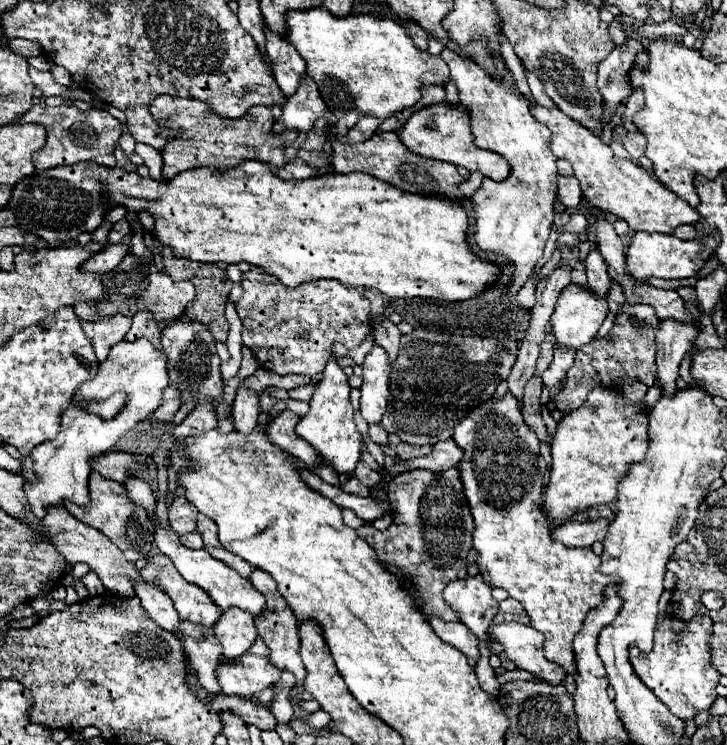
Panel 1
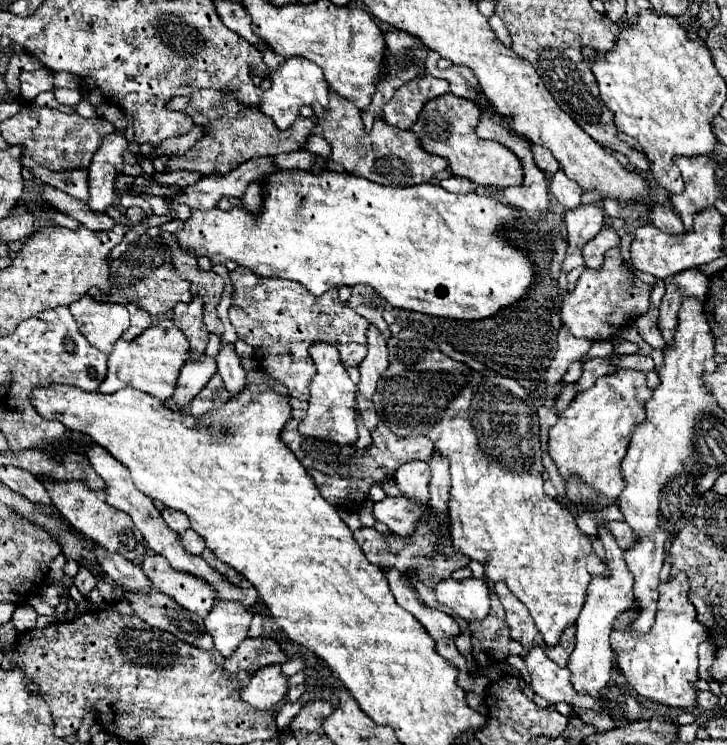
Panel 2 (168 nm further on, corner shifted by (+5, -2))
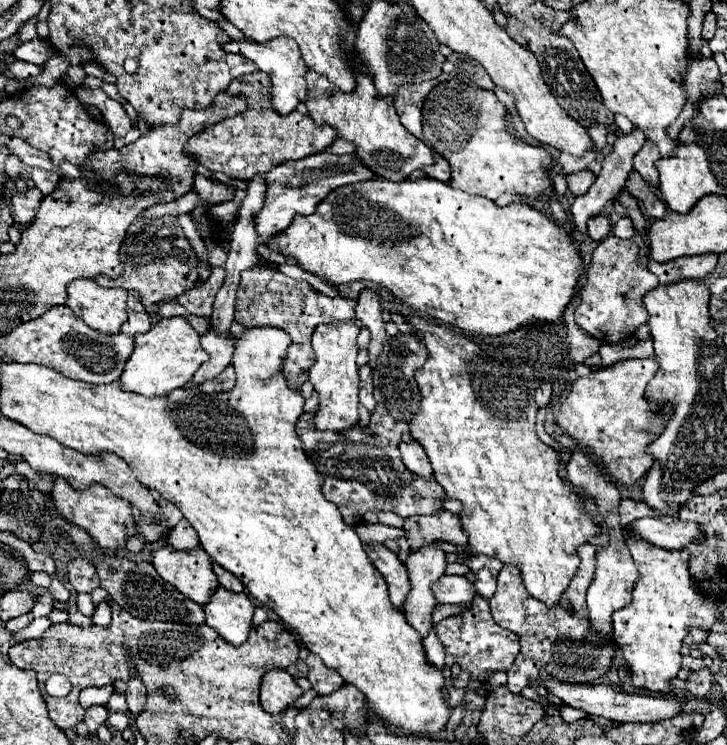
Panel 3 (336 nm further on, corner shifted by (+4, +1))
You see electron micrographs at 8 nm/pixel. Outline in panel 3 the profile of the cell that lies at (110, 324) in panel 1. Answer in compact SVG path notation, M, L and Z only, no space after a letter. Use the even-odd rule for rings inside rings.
M77 279L69 283L67 295L73 313L103 335L117 335L127 321L125 289L103 289L91 279Z

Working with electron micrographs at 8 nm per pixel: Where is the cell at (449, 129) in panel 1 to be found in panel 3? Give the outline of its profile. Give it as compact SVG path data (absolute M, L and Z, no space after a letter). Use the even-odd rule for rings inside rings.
M449 79L441 85L437 85L425 99L423 105L423 139L451 163L451 181L449 185L467 193L483 195L489 199L497 199L501 193L519 193L527 197L537 197L539 193L551 193L551 179L547 175L547 169L553 165L553 157L543 147L531 147L525 143L519 143L511 139L505 133L503 127L503 115L505 105L497 101L497 97L491 91L477 89L473 85L459 83L457 79Z

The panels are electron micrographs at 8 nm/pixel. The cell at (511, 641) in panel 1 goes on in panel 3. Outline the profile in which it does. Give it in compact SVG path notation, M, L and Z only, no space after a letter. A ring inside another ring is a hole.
M541 671L539 675L541 685L547 693L559 697L563 703L581 709L589 715L603 715L605 719L611 719L615 723L655 723L661 719L669 719L677 715L677 711L683 711L681 705L673 699L655 697L655 695L641 695L641 693L617 693L611 685L593 685L593 683L565 683L555 677L551 677L547 671Z

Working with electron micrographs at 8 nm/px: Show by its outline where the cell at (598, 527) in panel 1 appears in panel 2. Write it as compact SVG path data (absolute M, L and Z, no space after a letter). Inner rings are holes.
M608 522L608 528L612 530L612 534L622 550L626 550L632 544L632 528L626 522Z

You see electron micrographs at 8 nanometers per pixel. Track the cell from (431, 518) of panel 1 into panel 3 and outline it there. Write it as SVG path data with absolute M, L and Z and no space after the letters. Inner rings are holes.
M413 441L413 443L401 443L399 449L401 449L401 455L403 455L403 463L405 463L405 467L411 473L415 473L419 477L427 477L427 479L433 477L431 463L429 463L425 451L421 449L421 445L417 441Z

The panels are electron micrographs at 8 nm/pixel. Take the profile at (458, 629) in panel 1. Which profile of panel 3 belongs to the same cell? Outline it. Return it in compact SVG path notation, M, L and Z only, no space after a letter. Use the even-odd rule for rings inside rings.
M369 543L367 555L373 561L373 565L381 571L389 585L389 599L397 609L403 609L403 603L411 591L411 583L407 577L405 565L399 561L395 553L385 549L381 543Z

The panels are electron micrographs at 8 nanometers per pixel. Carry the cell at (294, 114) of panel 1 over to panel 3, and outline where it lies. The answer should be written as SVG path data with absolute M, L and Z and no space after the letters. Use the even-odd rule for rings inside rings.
M273 39L269 43L247 43L247 41L231 41L225 43L223 47L227 53L239 53L245 59L253 61L257 65L259 71L267 73L271 79L271 89L269 89L269 101L273 105L273 109L279 115L289 115L291 111L295 111L295 107L303 101L307 101L307 81L305 75L309 71L309 67L305 65L305 61L301 59L299 47L297 43L293 43L293 39Z

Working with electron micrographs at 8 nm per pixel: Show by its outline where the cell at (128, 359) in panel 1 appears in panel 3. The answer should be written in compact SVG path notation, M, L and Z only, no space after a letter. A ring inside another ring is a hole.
M185 317L159 319L147 333L135 335L133 341L133 353L125 363L125 369L119 377L119 385L125 391L135 391L145 397L167 395L173 389L185 387L193 373L199 369L199 365L209 359L209 355L199 343L197 331L187 323Z

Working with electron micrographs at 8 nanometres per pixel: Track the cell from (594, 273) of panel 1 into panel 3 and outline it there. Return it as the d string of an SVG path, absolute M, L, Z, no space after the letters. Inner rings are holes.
M597 215L589 221L589 237L593 241L601 241L611 233L611 223L605 215Z

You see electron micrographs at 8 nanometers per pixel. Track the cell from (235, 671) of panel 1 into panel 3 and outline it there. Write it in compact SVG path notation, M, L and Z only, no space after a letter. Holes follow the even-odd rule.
M273 669L265 673L261 681L261 707L271 715L281 713L301 693L303 693L301 687L285 669Z

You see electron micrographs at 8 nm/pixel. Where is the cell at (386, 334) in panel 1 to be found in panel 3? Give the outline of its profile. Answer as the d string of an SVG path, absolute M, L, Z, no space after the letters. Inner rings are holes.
M355 281L355 283L349 283L349 285L345 285L345 287L337 287L337 289L339 289L341 297L357 299L357 297L359 297L359 293L361 293L363 289L367 289L367 285L365 285L365 283L361 283L361 281Z

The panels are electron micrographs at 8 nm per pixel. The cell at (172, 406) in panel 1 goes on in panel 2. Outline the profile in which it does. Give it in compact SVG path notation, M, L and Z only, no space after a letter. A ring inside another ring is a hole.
M204 354L198 360L188 362L180 372L180 380L174 396L170 398L170 404L186 408L192 402L192 398L200 394L200 390L208 384L208 380L214 374L216 374L216 360L212 356Z

